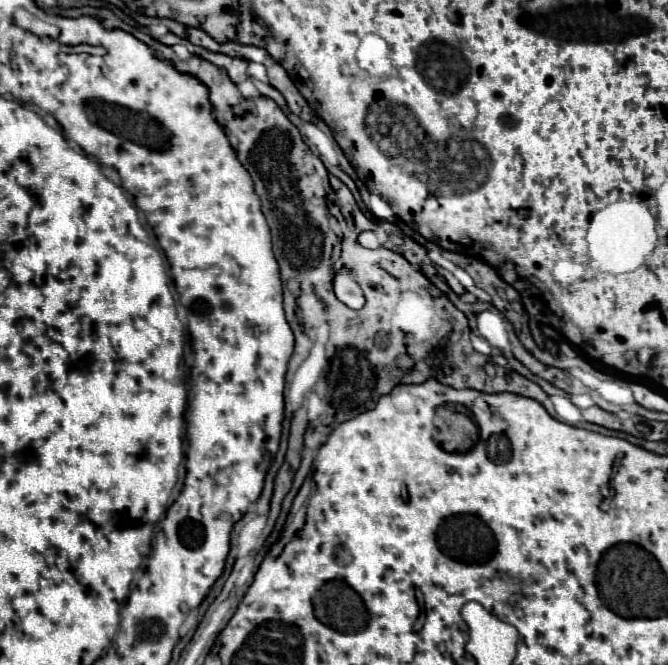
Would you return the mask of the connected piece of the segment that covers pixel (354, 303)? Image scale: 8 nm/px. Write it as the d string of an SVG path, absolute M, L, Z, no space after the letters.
M340 268L334 276L334 294L340 302L344 302L348 308L362 308L364 306L364 294L362 288L358 286L354 274L350 268Z

